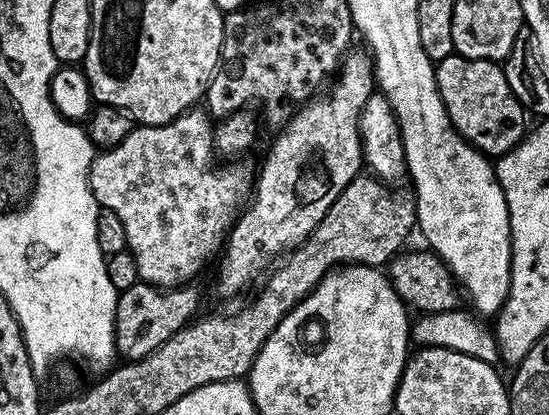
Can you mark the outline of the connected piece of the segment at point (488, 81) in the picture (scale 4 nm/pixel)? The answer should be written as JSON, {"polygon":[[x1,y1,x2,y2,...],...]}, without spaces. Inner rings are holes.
{"polygon":[[454,52,446,56,446,60,435,63,435,67,442,104,446,104,446,112,456,131,471,146,489,156,499,156,520,143,526,133,526,111,514,92,510,92,501,63,464,58]]}

